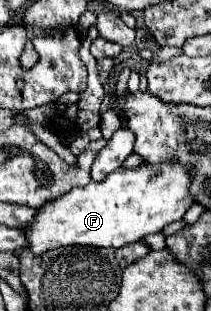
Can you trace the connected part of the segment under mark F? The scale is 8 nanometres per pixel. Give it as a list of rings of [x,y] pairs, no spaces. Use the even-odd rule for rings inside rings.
[[[181,163],[139,165],[131,171],[119,167],[109,173],[105,181],[91,181],[85,187],[73,187],[73,191],[67,191],[61,199],[45,203],[23,233],[27,237],[27,249],[35,255],[71,245],[117,249],[135,243],[149,233],[159,233],[165,225],[179,221],[191,205],[189,173]]]

